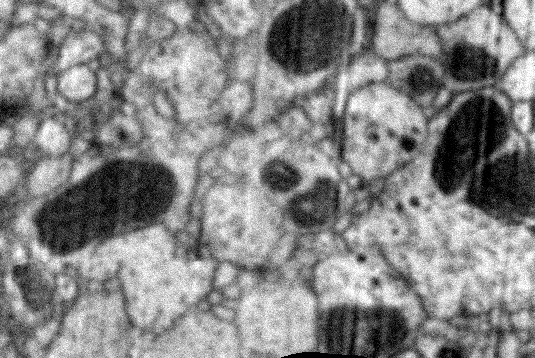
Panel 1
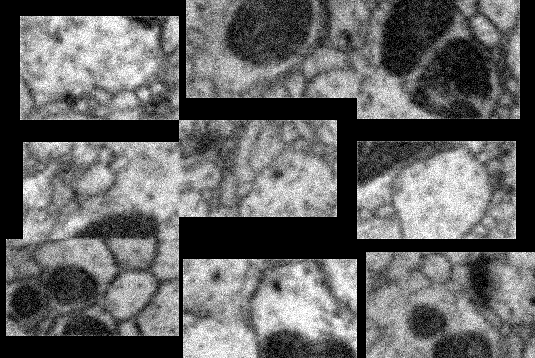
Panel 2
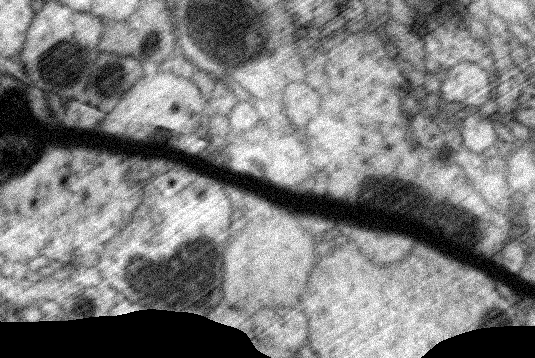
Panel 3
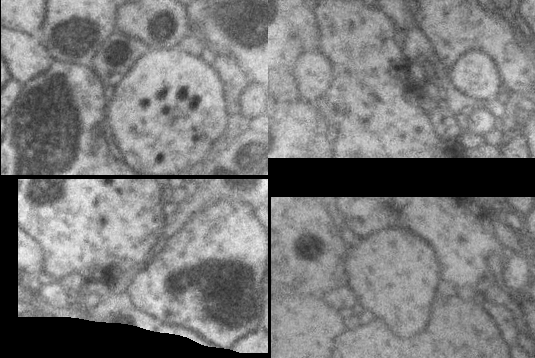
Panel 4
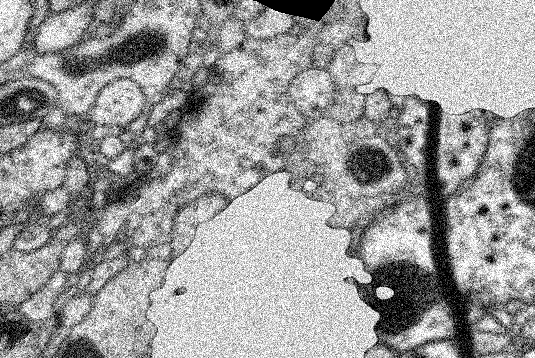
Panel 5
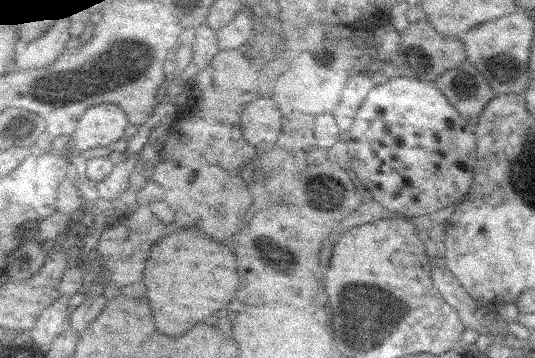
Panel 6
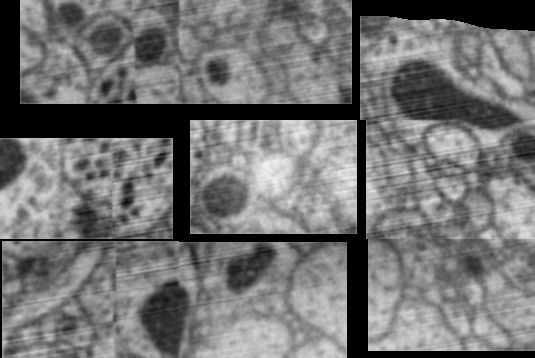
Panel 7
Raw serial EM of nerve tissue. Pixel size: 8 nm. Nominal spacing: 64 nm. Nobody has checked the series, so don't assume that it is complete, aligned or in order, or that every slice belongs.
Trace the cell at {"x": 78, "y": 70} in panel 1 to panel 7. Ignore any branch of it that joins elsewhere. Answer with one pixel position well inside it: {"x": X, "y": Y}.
{"x": 454, "y": 146}

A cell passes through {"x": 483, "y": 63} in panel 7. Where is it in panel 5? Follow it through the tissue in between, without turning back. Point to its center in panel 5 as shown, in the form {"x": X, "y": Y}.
{"x": 61, "y": 30}

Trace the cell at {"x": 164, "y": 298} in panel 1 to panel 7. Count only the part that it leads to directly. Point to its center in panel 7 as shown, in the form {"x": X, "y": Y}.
{"x": 336, "y": 290}

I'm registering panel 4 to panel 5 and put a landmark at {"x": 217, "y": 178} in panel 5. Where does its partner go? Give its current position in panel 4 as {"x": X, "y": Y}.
{"x": 395, "y": 205}

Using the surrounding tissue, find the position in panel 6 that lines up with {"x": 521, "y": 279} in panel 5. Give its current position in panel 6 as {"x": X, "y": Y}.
{"x": 528, "y": 284}

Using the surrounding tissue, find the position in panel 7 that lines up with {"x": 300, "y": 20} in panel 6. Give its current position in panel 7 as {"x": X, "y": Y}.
{"x": 245, "y": 13}

